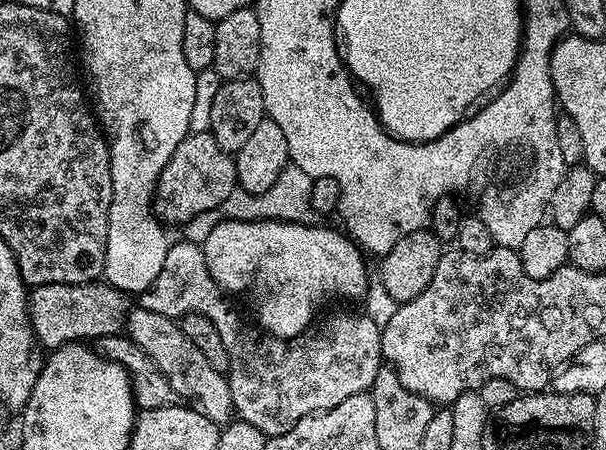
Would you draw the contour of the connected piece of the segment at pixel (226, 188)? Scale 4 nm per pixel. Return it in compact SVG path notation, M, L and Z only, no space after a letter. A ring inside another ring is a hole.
M209 132L189 133L160 172L152 195L154 217L163 224L184 224L209 210L217 211L235 189L234 158L223 152Z

